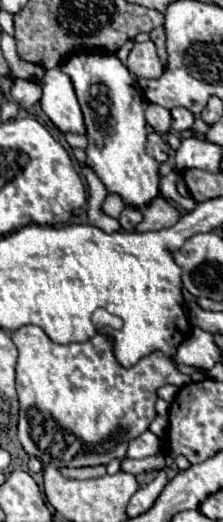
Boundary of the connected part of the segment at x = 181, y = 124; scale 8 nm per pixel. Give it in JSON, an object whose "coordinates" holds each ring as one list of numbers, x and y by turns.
{"coordinates":[[176,107,170,113,172,113,172,129,176,131,184,131,194,123,194,115,184,107]]}

